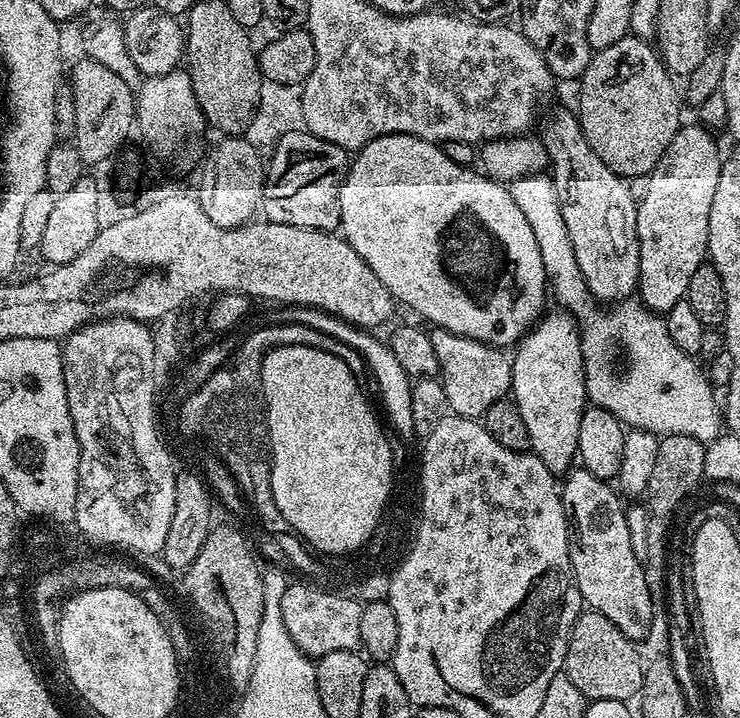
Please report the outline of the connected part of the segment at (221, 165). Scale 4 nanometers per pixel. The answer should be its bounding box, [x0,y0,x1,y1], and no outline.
[198,136,266,228]

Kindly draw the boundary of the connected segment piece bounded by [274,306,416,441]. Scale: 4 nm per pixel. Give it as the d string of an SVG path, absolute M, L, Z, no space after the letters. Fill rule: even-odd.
M280 306L275 310L277 311L274 312L275 323L310 326L314 330L322 330L322 334L330 334L334 338L346 342L346 346L358 350L364 358L371 379L374 382L384 382L382 388L384 388L386 398L388 398L388 409L392 412L392 418L395 420L397 427L395 435L404 441L408 437L408 433L416 433L414 430L414 410L410 407L413 381L408 376L406 370L402 368L397 358L394 358L394 354L391 352L389 345L383 339L380 341L376 337L376 334L373 334L371 331L358 328L354 324L349 324L347 320L341 320L339 316L330 312L322 312L318 308Z

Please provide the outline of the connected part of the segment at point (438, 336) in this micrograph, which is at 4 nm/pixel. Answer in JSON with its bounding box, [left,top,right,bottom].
[428,327,512,417]

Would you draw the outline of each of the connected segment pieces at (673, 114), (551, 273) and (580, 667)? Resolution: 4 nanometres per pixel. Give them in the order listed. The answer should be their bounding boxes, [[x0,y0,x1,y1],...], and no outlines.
[[578,34,682,178],[510,174,722,442],[562,610,646,701]]

